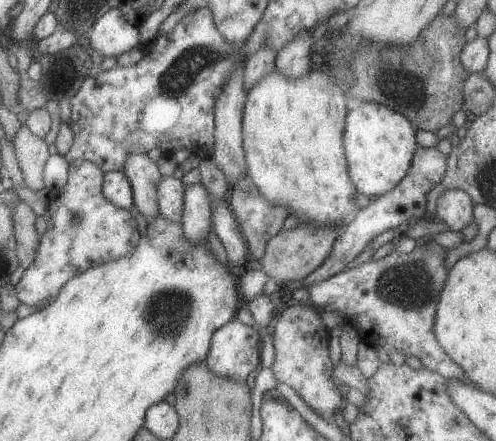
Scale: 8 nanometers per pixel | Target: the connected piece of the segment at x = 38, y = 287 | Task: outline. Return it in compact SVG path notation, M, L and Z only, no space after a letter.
M73 159L68 162L64 186L57 192L44 194L48 204L46 219L51 222L51 228L38 238L33 262L23 269L15 286L18 303L29 303L34 307L46 299L49 304L55 300L61 287L77 273L134 251L140 237L137 222L130 210L115 206L103 196L103 175L97 164Z

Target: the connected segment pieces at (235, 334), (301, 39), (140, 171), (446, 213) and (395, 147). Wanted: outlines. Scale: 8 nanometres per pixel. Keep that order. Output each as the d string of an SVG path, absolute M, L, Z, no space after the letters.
M231 319L213 332L203 364L223 379L240 383L260 367L261 335L253 327Z
M304 32L303 35L297 35L276 52L275 71L289 79L296 79L310 70L309 47L312 43L310 34Z
M132 152L124 160L122 171L129 181L134 208L151 223L160 216L156 203L156 188L160 178L157 165L146 153Z
M462 190L442 191L436 198L436 216L443 220L449 231L460 232L467 224L474 222L472 200Z
M363 101L357 108L347 111L343 129L343 146L349 180L359 193L374 198L389 192L404 176L417 148L416 128L400 112L375 101Z

